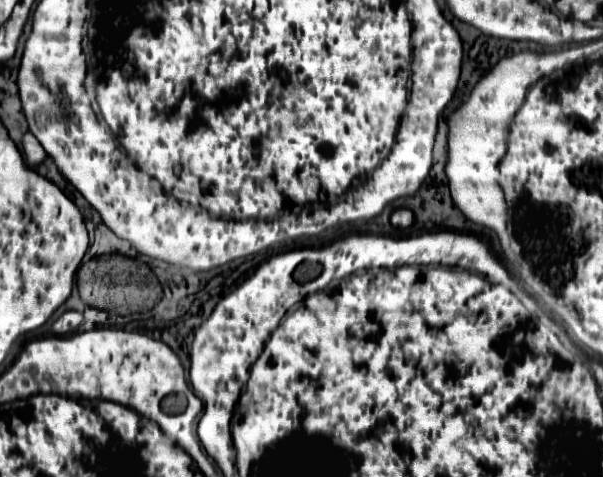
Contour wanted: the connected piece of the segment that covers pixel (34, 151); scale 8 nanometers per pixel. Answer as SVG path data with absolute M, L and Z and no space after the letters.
M26 133L26 135L24 135L24 139L22 139L22 147L24 147L24 157L26 157L28 167L40 165L40 163L46 159L46 151L44 151L44 147L38 143L38 139L36 139L32 133Z

